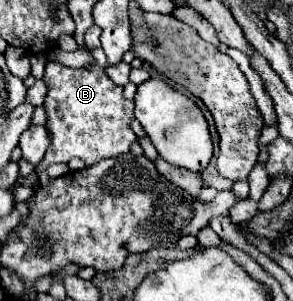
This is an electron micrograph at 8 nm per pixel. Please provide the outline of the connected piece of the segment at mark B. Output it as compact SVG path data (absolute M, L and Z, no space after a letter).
M55 62L45 64L45 76L43 82L47 84L47 96L45 96L45 114L47 114L47 132L51 132L51 144L45 152L43 162L35 168L37 174L41 174L49 164L69 162L71 158L81 158L87 166L93 166L105 158L115 158L119 154L127 154L129 146L137 140L133 134L129 122L133 120L133 100L123 98L123 86L117 86L107 74L105 68L101 68L97 62L85 68L67 68Z

